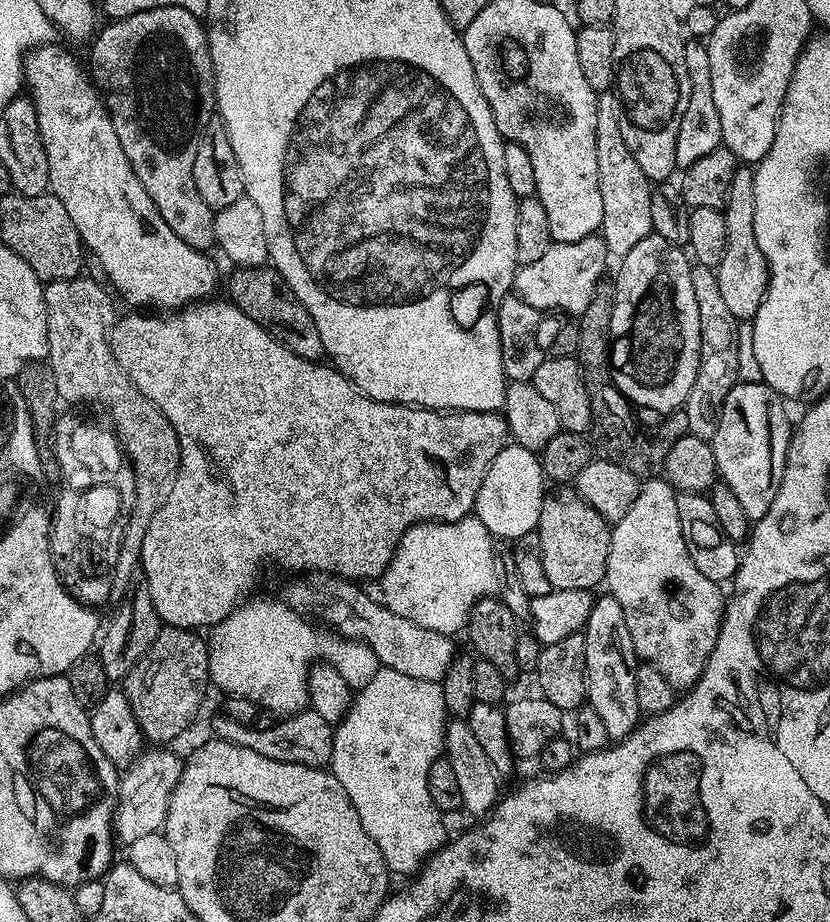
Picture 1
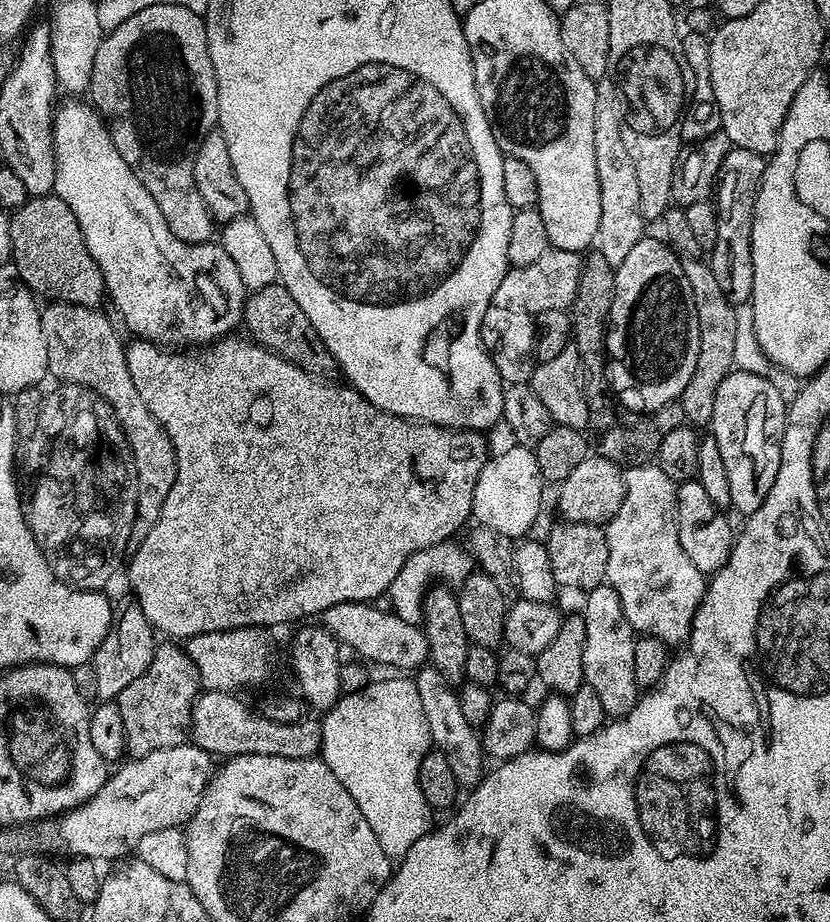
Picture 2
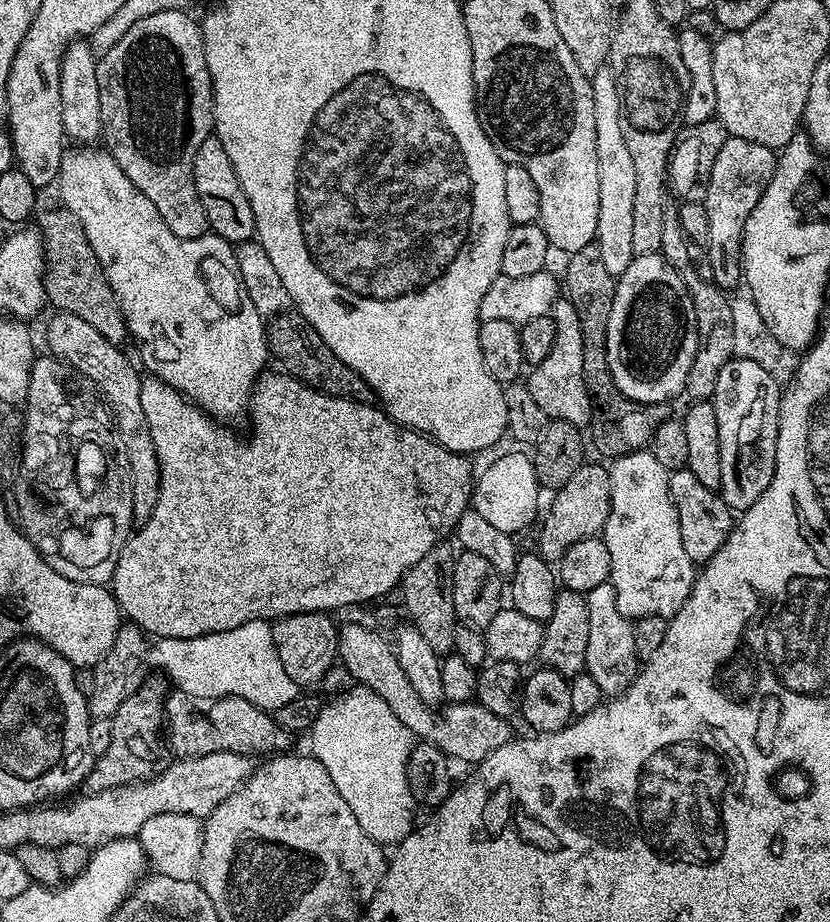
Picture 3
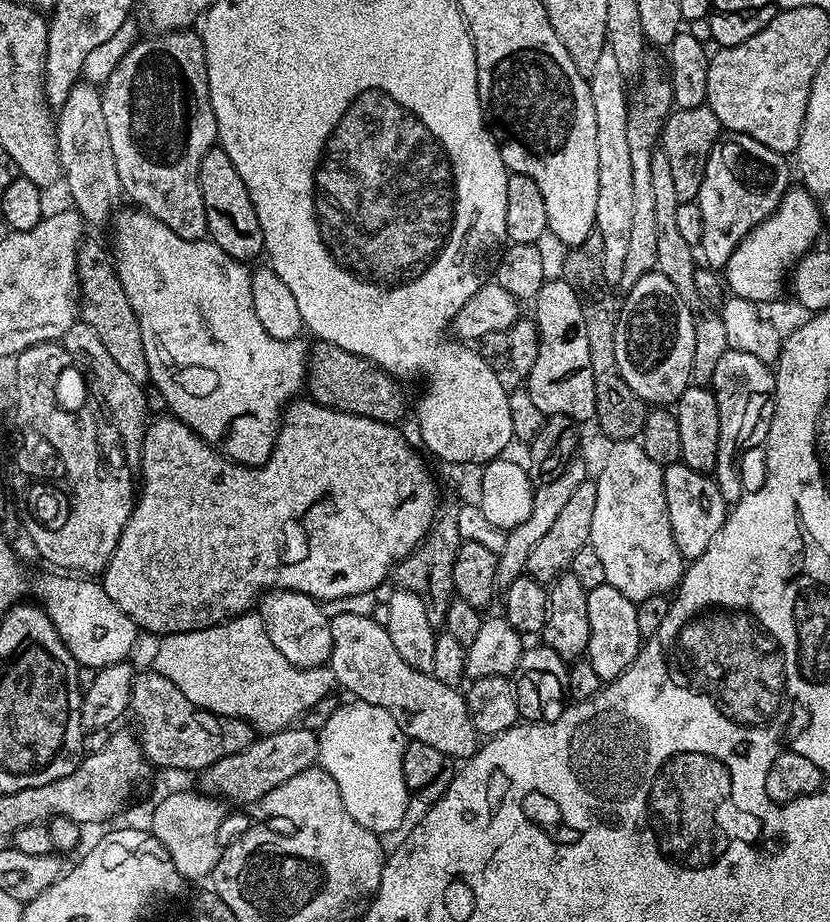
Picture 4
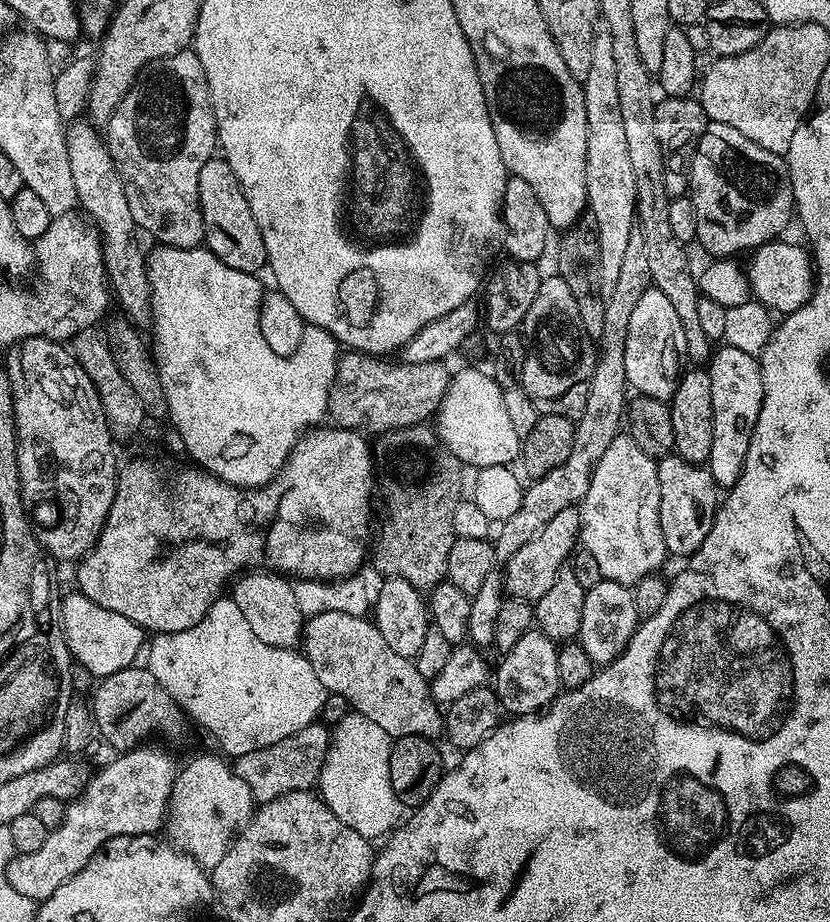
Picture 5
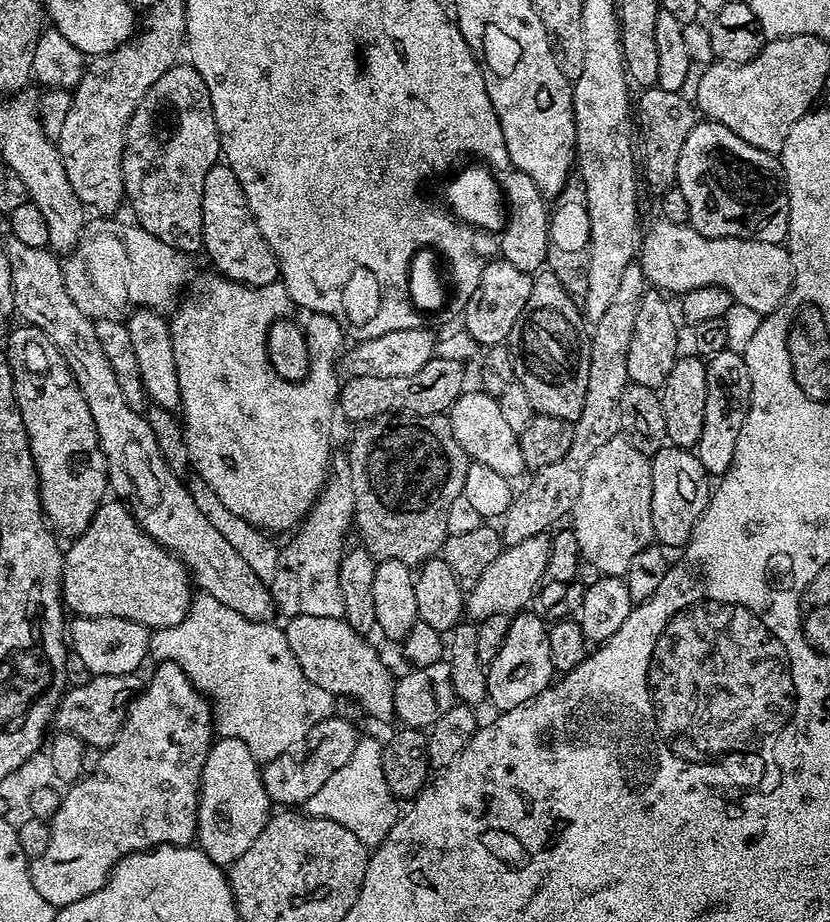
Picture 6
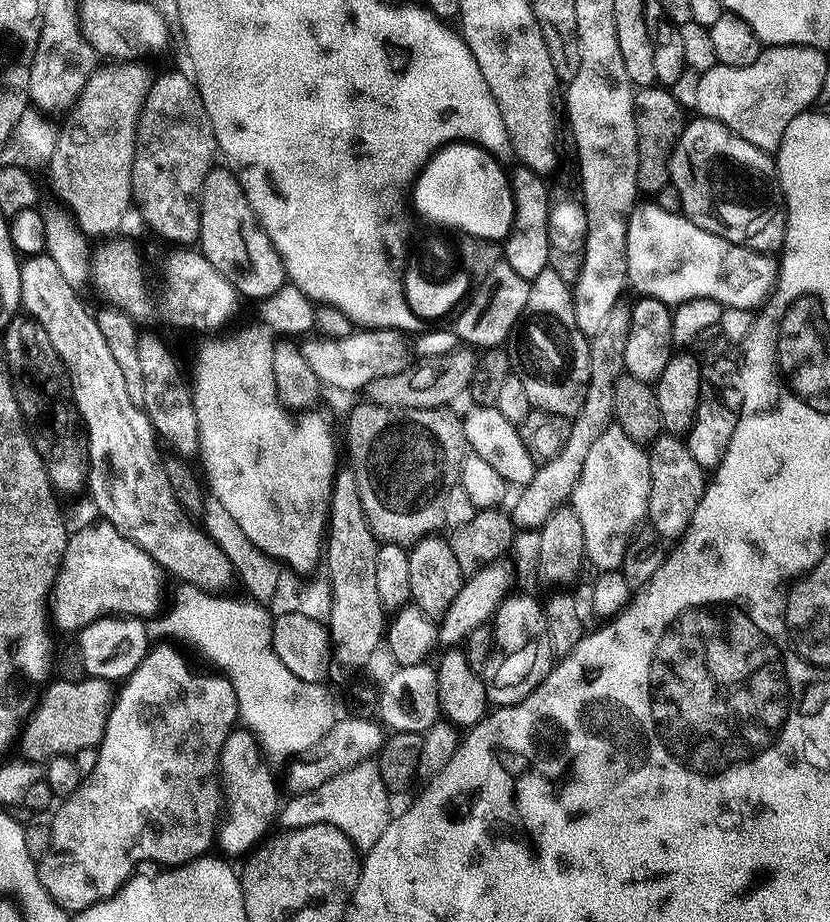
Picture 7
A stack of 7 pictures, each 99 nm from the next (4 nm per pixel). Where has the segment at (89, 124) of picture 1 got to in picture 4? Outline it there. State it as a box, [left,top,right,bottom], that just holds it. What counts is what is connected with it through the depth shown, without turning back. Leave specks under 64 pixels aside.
[111,211,306,465]

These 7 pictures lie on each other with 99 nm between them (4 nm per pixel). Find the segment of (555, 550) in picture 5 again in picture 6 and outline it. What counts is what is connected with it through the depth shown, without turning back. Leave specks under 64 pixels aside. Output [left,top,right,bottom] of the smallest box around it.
[466,534,552,622]

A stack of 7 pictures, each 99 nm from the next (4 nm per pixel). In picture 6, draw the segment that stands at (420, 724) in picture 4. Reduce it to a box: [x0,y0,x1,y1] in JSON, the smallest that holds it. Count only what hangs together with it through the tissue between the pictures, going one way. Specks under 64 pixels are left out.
[284,615,395,722]

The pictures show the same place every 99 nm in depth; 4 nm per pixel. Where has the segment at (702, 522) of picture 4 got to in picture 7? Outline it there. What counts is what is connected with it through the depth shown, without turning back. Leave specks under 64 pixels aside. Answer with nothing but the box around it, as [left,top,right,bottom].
[646,434,706,541]

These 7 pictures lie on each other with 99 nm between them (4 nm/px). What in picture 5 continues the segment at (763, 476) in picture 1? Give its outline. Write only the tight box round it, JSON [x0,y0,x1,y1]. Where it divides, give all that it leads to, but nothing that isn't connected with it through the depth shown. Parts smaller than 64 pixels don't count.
[706,346,764,490]

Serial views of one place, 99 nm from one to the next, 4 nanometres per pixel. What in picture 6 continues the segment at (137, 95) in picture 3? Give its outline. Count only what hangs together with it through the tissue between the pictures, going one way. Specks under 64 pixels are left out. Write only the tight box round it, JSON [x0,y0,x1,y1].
[122,62,221,254]

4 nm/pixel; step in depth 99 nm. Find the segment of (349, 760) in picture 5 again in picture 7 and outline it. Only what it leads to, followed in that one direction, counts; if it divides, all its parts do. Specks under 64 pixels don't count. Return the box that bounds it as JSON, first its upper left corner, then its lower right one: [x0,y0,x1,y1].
[278,762,390,854]

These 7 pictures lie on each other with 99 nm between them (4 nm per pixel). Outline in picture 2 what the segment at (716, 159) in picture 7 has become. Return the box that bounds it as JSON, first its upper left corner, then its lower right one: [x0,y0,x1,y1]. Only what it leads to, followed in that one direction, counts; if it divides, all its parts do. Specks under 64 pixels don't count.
[710,147,765,305]

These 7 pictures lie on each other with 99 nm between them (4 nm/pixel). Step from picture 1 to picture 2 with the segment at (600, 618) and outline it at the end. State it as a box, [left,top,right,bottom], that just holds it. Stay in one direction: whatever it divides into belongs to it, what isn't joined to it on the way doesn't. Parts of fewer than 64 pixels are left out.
[582,582,638,718]

